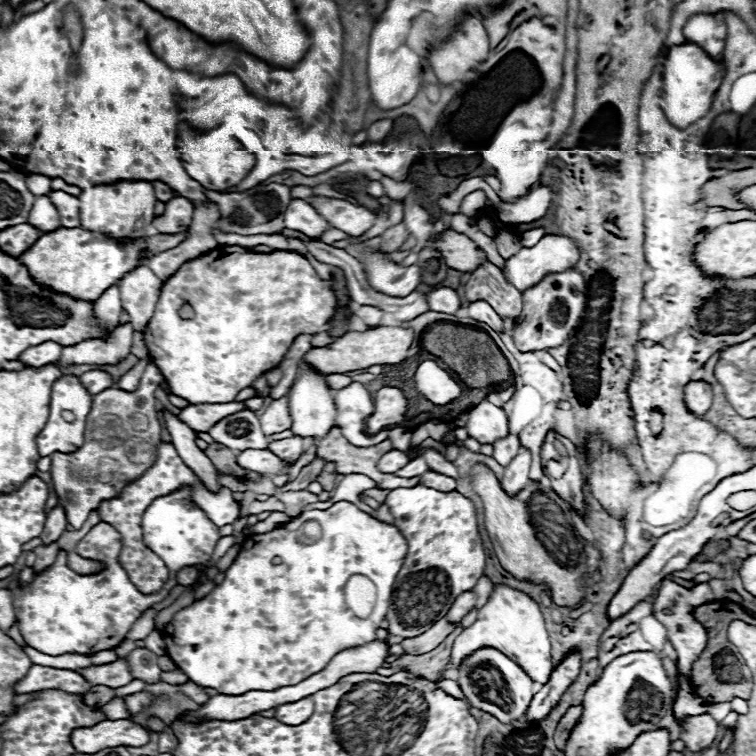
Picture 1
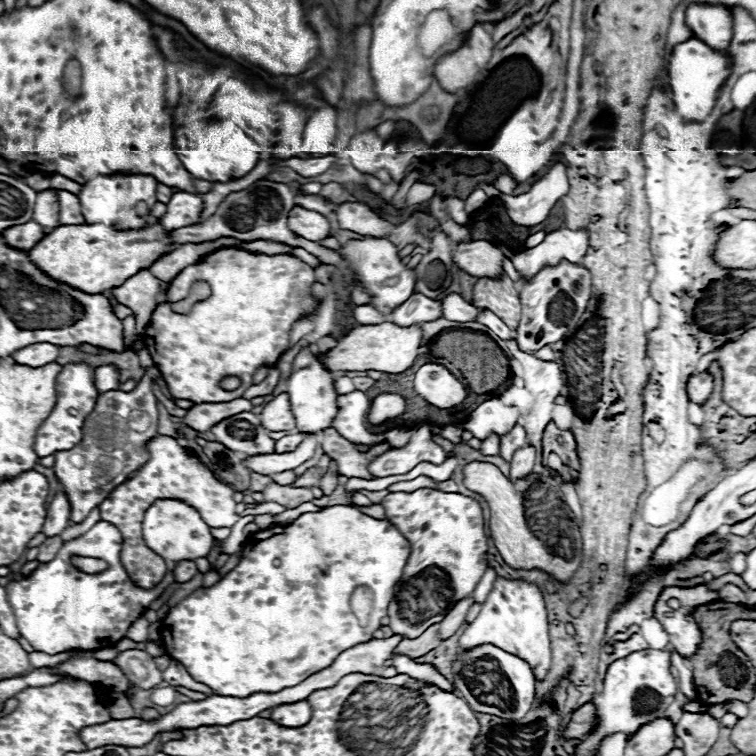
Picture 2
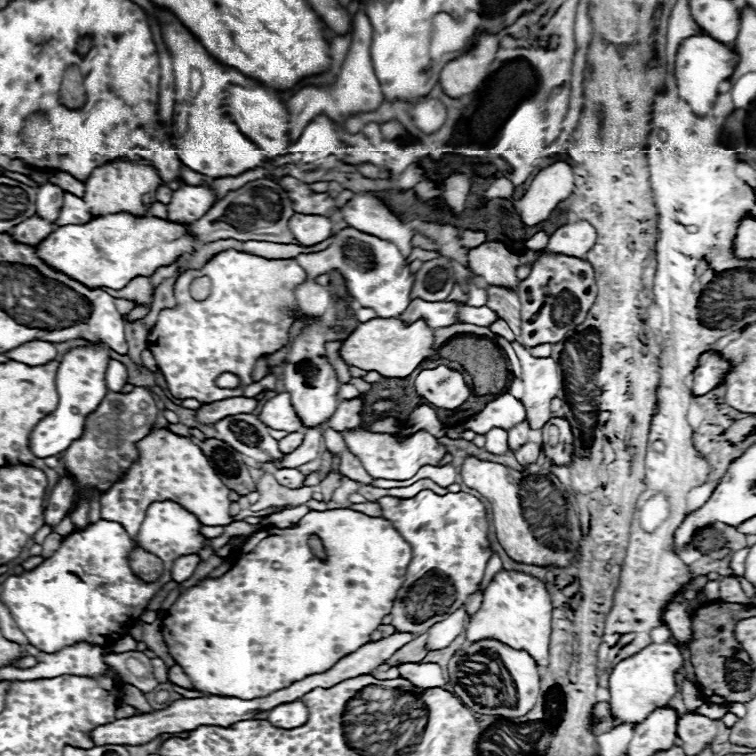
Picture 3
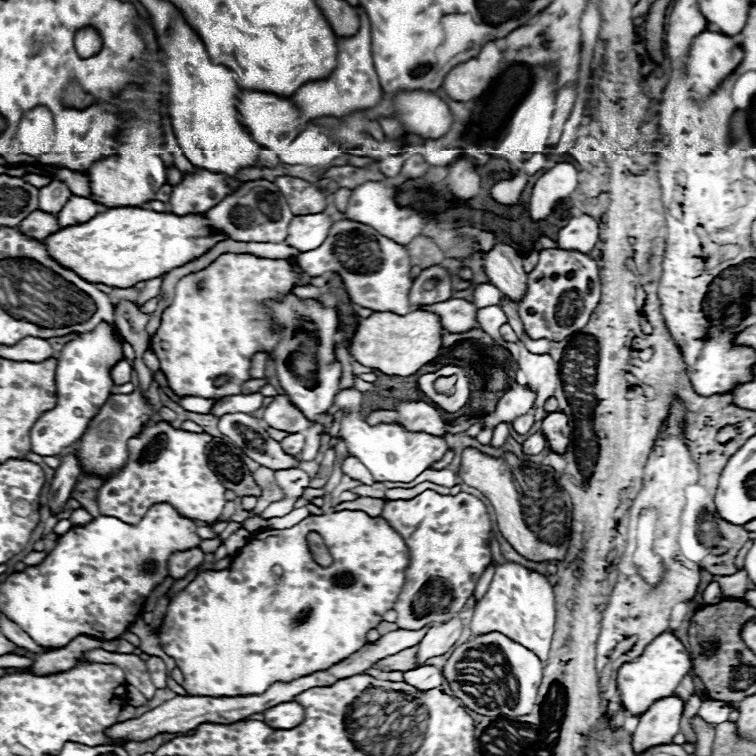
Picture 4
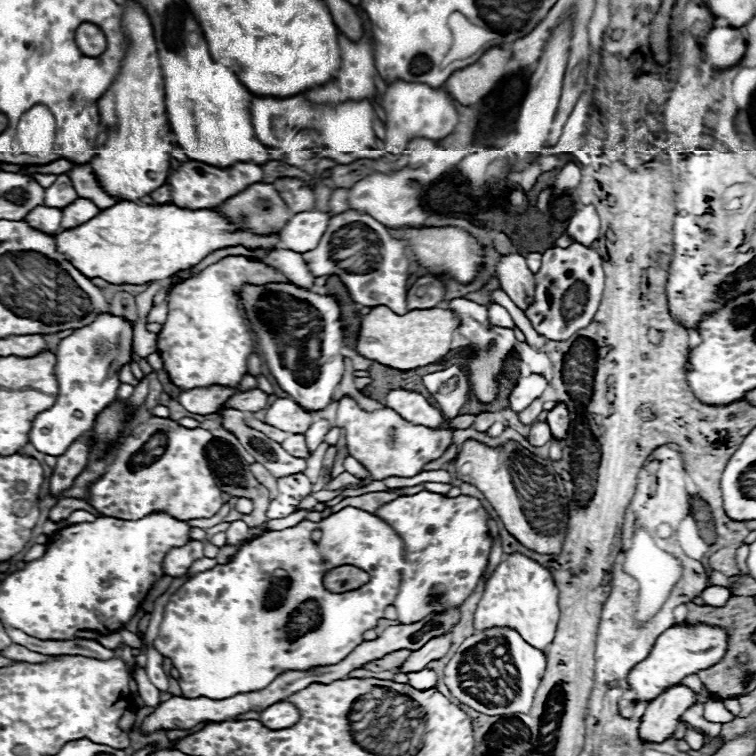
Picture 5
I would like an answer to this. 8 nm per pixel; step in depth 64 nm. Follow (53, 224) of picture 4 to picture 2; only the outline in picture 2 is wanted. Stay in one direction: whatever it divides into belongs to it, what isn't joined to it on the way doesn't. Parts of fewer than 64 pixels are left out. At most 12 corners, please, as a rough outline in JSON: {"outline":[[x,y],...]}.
{"outline":[[34,220],[2,232],[12,248],[30,250],[46,236]]}

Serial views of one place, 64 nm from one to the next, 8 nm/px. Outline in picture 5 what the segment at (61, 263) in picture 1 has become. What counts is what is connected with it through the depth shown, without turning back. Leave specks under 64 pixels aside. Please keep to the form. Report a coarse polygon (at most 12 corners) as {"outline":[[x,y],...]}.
{"outline":[[122,200],[56,236],[88,278],[146,284],[228,246],[216,208]]}

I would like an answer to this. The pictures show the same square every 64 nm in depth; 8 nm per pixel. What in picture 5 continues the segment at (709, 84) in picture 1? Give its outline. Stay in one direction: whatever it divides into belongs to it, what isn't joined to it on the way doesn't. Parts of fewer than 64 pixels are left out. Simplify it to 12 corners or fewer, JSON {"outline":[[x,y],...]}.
{"outline":[[714,28],[702,44],[712,68],[738,64],[746,52],[742,28]]}

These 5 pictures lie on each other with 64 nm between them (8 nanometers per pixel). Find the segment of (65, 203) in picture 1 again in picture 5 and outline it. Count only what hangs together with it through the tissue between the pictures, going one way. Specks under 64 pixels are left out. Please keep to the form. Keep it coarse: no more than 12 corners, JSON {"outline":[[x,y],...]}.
{"outline":[[86,198],[64,208],[60,230],[92,220],[100,208]]}

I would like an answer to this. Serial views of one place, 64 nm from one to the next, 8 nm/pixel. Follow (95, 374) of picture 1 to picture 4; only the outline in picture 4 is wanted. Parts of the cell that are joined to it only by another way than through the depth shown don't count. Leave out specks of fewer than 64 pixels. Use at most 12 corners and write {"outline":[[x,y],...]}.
{"outline":[[126,360],[112,368],[116,386],[130,382],[130,366]]}

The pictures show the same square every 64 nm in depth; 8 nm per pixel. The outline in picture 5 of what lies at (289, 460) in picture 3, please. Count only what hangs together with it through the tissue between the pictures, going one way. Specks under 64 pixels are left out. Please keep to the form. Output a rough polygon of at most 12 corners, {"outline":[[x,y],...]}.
{"outline":[[320,418],[306,432],[310,454],[322,444],[330,422]]}

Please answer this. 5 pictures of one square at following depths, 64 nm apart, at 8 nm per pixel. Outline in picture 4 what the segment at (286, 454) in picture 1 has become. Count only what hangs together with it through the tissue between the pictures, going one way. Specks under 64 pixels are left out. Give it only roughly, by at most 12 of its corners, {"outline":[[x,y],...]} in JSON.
{"outline":[[302,432],[288,434],[280,444],[296,456],[304,448]]}

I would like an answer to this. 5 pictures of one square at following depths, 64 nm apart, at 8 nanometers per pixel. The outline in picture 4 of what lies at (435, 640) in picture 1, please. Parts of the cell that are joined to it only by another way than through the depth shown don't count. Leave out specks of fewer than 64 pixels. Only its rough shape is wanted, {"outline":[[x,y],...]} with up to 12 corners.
{"outline":[[406,648],[374,664],[376,670],[406,672],[414,664],[418,648]]}

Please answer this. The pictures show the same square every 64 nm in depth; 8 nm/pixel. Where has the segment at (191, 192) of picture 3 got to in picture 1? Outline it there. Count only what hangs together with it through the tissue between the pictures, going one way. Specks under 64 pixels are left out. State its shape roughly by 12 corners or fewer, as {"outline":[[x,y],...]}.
{"outline":[[184,196],[166,202],[154,218],[160,234],[182,232],[192,222],[194,204]]}

